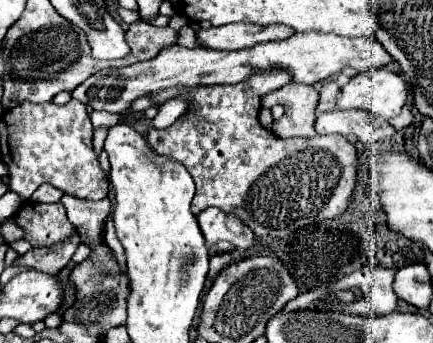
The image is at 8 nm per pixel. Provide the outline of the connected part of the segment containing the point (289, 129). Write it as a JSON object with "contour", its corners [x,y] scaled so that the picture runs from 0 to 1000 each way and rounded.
{"contour":[[[670,239],[651,251],[647,262],[633,262],[607,280],[603,309],[607,315],[626,315],[635,306],[656,309],[656,338],[647,344],[647,356],[633,356],[628,367],[633,391],[651,402],[730,397],[725,356],[730,356],[734,286],[739,274],[721,251]]]}

